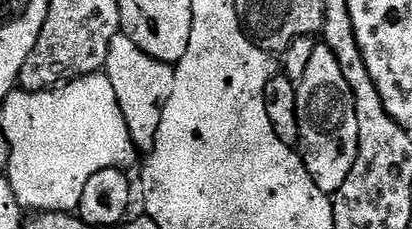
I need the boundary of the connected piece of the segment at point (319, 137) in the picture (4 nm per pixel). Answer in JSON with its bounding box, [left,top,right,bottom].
[296,44,360,196]

